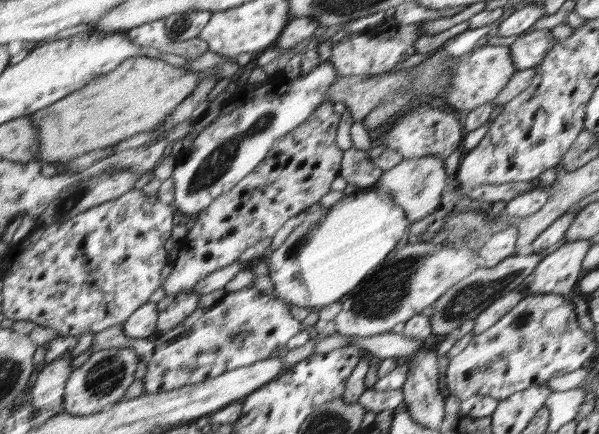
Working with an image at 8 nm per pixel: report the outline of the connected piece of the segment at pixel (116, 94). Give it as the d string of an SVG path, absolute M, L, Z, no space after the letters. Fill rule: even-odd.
M137 56L125 60L116 70L98 77L85 89L80 89L65 100L58 101L58 104L32 115L34 124L40 128L42 138L42 147L37 159L42 163L52 163L61 167L87 153L106 149L142 131L156 129L164 121L164 117L170 116L182 101L187 100L197 90L197 85L201 81L200 76L200 71L174 67L154 56Z

